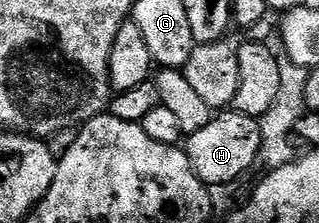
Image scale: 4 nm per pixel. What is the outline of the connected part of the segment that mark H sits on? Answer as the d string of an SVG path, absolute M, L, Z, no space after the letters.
M218 112L211 117L208 124L204 124L204 128L200 128L200 132L185 139L184 149L192 164L192 172L196 172L201 182L212 187L239 180L250 165L259 161L261 132L258 121L259 119L249 118L237 112Z

